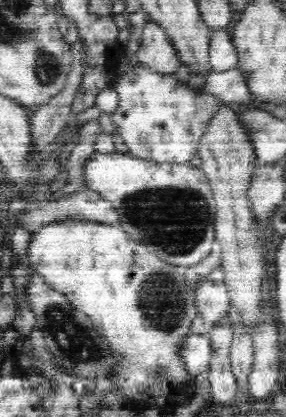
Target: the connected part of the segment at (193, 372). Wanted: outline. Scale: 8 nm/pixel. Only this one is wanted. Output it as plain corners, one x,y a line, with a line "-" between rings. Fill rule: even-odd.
206,334
187,335
181,341
179,356
192,377
208,373
211,353
212,346

